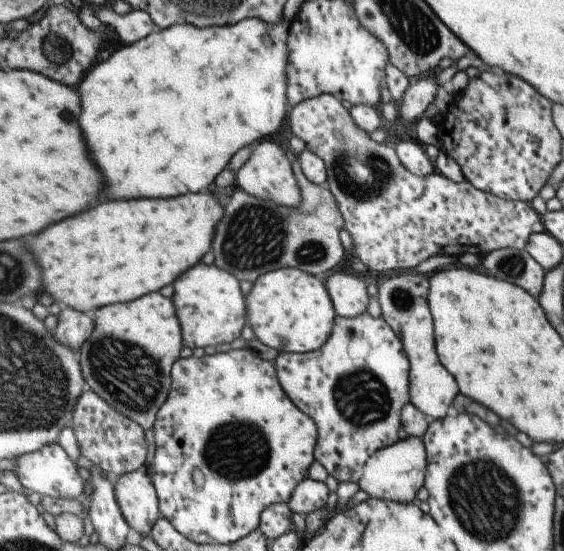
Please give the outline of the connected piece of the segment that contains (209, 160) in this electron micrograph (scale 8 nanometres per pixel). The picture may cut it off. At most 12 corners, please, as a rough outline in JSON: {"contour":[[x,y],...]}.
{"contour":[[290,21],[173,24],[81,81],[107,197],[207,191],[285,119]]}

